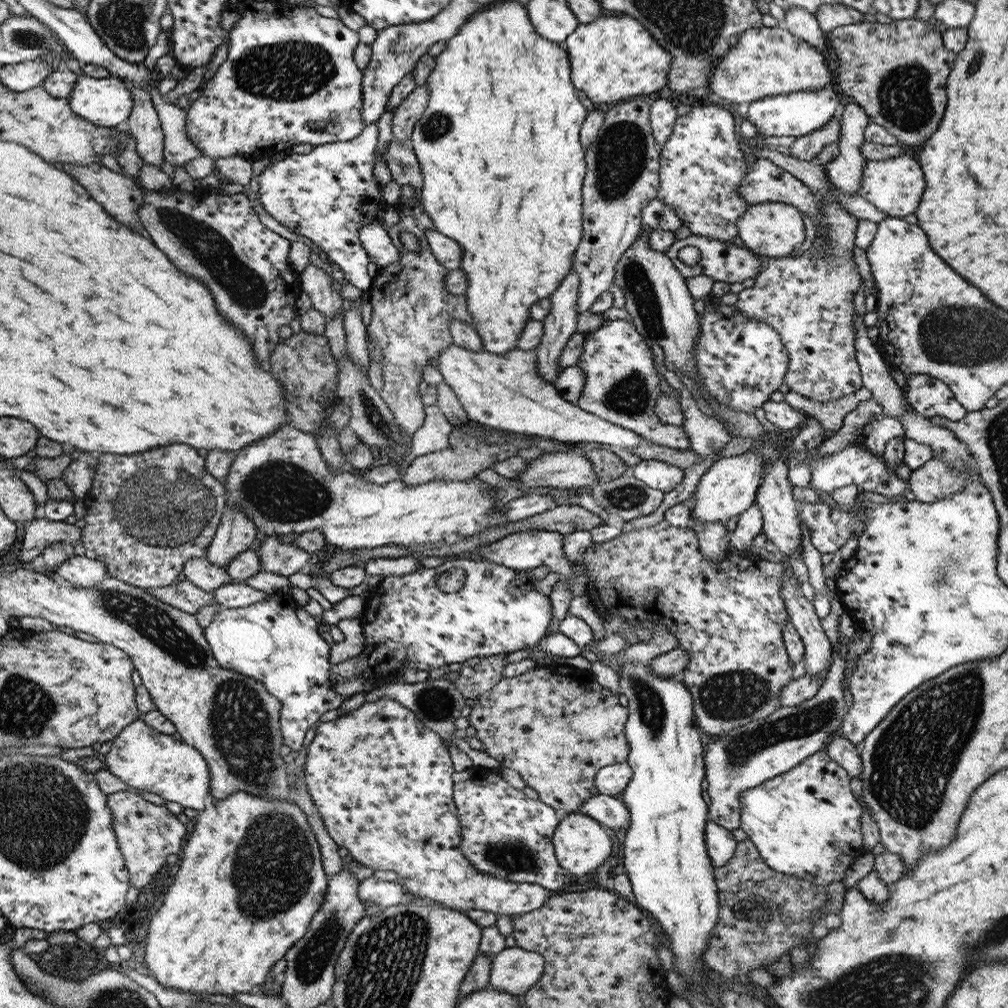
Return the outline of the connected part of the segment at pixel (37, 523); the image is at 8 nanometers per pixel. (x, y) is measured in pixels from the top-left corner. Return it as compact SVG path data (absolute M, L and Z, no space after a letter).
M40 514L36 516L36 519L32 519L25 525L18 560L20 562L30 562L37 556L42 555L44 549L52 543L66 541L75 544L78 540L83 542L81 528L64 521L44 519Z

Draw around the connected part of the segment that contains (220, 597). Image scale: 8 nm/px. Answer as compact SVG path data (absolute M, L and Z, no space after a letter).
M238 581L226 583L211 593L223 608L242 608L268 600L268 593Z

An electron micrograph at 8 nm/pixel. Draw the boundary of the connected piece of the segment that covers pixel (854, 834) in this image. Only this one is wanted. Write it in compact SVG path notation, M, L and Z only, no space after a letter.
M820 750L784 774L740 794L741 829L770 868L782 874L798 876L798 879L808 880L818 886L842 881L851 864L866 853L860 827L865 806L856 799L850 783L851 777L846 769L832 760L826 750Z

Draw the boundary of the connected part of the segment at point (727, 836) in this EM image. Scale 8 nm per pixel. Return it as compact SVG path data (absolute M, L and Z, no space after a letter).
M708 820L704 835L706 835L706 849L708 849L713 866L728 864L728 860L734 856L737 846L737 840L731 831Z

